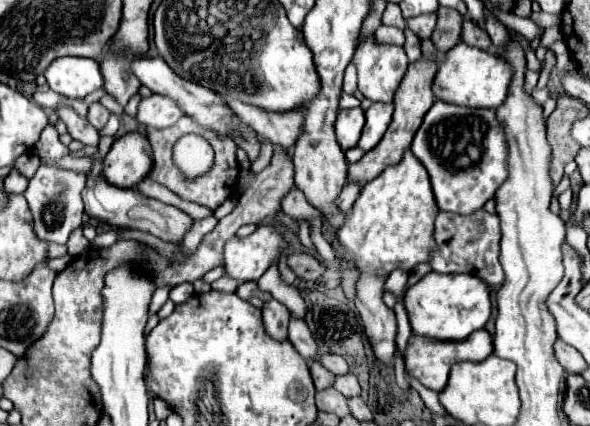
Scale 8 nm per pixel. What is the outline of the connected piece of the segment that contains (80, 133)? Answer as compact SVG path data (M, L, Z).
M60 105L56 109L56 115L66 125L72 139L82 141L84 145L98 145L98 141L100 141L98 131L94 127L90 127L90 123L84 117L80 117L70 105Z

